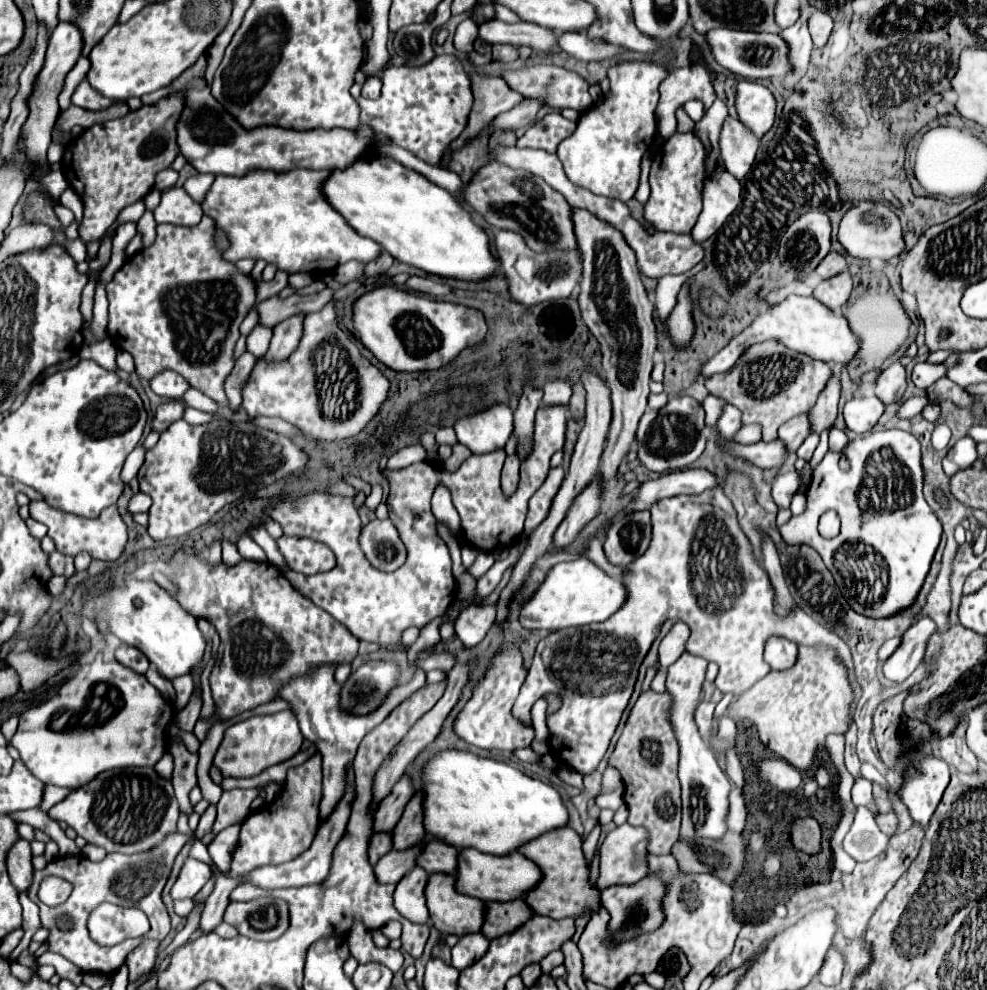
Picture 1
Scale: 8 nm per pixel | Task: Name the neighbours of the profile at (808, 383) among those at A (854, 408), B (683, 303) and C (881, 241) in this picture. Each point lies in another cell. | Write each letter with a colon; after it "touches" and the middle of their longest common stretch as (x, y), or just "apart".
A: apart
B: apart
C: apart

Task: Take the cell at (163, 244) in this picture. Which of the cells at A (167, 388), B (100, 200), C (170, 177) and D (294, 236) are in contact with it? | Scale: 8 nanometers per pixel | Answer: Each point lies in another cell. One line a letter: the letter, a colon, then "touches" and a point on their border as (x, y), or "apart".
A: touches (174, 371)
B: apart
C: apart
D: touches (225, 259)

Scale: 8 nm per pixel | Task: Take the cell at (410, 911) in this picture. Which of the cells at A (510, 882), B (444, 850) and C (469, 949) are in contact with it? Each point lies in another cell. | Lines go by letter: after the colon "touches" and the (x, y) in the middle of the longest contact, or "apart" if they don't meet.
A: apart
B: touches (423, 868)
C: apart

